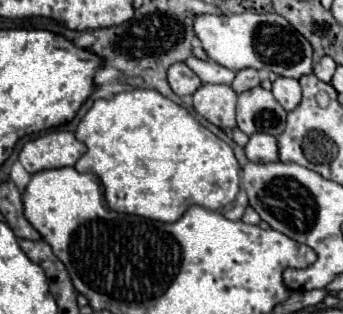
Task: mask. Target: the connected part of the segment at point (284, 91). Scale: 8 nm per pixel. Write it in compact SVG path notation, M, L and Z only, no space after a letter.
M278 78L272 86L272 94L286 112L294 110L300 104L300 96L302 96L298 80L292 80L292 78Z

